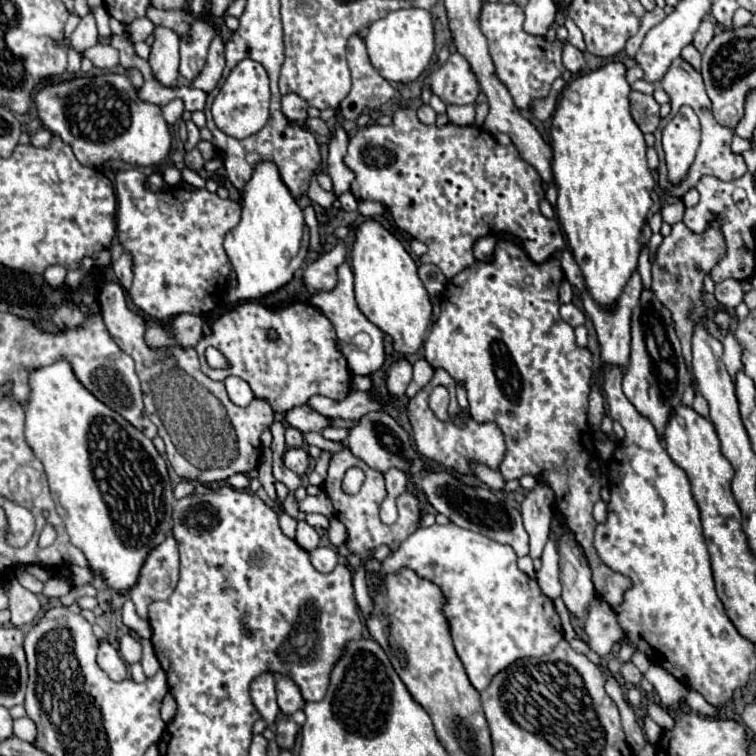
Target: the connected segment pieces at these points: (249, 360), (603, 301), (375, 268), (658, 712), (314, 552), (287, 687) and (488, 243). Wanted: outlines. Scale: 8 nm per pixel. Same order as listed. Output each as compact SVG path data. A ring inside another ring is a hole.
M245 301L217 317L195 349L201 361L201 371L207 377L215 381L223 381L227 375L245 379L255 397L265 399L277 413L285 413L291 407L307 403L315 393L335 401L341 401L351 393L351 373L347 359L337 349L335 329L329 319L309 303L293 303L281 311L271 311L261 303ZM269 329L275 329L275 339L267 335ZM209 345L227 355L227 369L211 369L205 363L203 351Z
M613 61L591 73L579 75L561 91L561 99L557 101L551 123L553 177L559 191L555 211L573 249L573 257L585 275L585 285L591 297L603 307L615 303L627 279L637 269L637 259L641 251L639 235L645 223L645 215L653 203L649 193L655 187L655 179L647 167L647 147L643 133L629 111L631 87L625 75L627 67L621 61Z
M367 219L355 229L351 267L355 275L355 299L361 313L385 335L393 337L395 351L401 355L413 355L423 345L423 337L431 325L433 307L411 255L379 221Z
M649 701L649 717L651 717L661 729L673 729L673 727L675 727L675 719L673 719L661 705L655 705L655 701Z
M317 547L317 549L311 549L307 553L309 553L309 559L311 559L313 567L319 573L331 573L335 569L337 561L339 561L337 551L331 549L331 547Z
M277 673L275 683L277 683L277 703L285 715L291 715L297 709L303 709L305 701L301 697L301 689L295 685L295 681L291 677Z
M487 235L479 238L473 245L473 255L477 261L491 261L493 252L497 244L495 235Z

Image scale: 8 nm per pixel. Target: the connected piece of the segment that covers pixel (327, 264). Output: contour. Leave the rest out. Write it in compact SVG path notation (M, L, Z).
M343 243L335 245L331 251L323 253L317 261L303 267L303 283L311 291L329 291L337 283L337 267L347 259L347 249Z

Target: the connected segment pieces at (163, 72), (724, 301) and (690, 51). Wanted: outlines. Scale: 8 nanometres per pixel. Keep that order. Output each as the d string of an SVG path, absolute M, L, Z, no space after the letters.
M155 27L149 65L163 87L175 87L179 77L179 37L165 27Z
M725 279L725 281L717 283L717 287L715 287L715 297L725 309L737 307L743 301L743 295L745 293L737 279Z
M687 45L687 47L683 47L683 51L681 51L681 57L687 61L687 63L691 63L697 71L699 71L699 67L701 67L701 53L693 47L693 45Z

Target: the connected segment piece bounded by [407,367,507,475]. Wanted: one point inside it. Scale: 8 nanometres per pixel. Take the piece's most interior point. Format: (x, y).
(457, 448)

